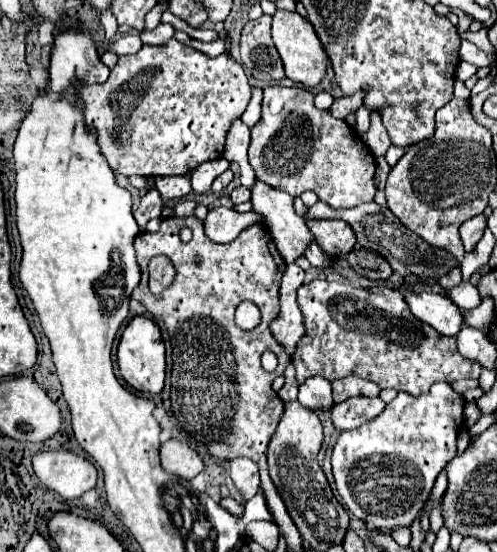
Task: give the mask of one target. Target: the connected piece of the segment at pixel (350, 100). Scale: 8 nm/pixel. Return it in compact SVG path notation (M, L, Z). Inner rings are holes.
M354 93L350 97L338 97L338 99L334 99L334 103L330 107L330 113L334 117L346 119L350 113L354 113L362 105L362 97L364 97L364 93Z

